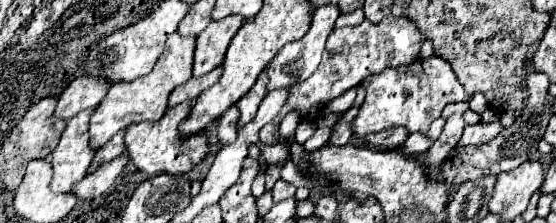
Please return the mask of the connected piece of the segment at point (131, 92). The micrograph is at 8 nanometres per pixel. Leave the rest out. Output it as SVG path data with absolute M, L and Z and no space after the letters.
M174 32L166 40L164 52L160 54L160 58L154 64L150 74L146 74L142 78L136 78L132 82L118 82L118 84L110 86L108 94L104 96L104 100L98 104L98 108L94 110L94 114L90 118L90 146L94 150L104 146L116 132L124 130L130 124L144 122L144 120L156 122L164 116L164 112L168 108L166 106L168 104L168 94L192 76L194 42L196 42L196 38L184 38L178 32Z

